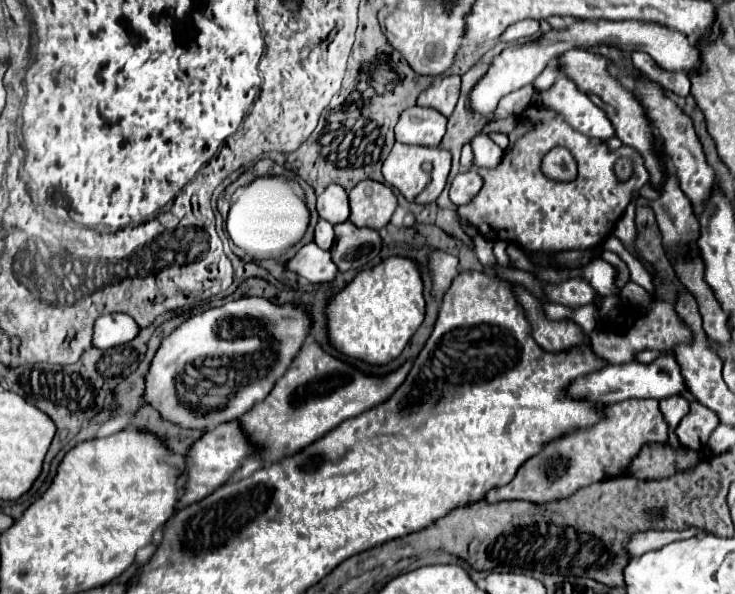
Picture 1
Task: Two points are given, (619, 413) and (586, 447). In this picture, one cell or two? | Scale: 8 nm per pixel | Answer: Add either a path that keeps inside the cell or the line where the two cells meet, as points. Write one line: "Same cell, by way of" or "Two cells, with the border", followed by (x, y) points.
Same cell, by way of (600, 431)

